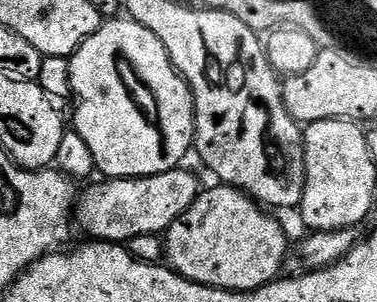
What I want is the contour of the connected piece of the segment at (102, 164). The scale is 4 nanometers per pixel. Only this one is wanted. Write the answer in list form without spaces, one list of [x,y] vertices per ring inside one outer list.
[[[118,16],[106,19],[100,29],[80,45],[73,55],[70,55],[69,67],[71,68],[71,84],[74,95],[73,129],[83,137],[83,140],[90,145],[91,154],[95,157],[98,173],[105,174],[110,178],[145,178],[147,175],[166,174],[168,171],[178,169],[184,162],[185,156],[190,154],[196,141],[196,126],[194,124],[194,98],[188,84],[181,77],[171,64],[167,50],[163,47],[163,42],[155,32],[143,27],[133,18],[128,16]]]

